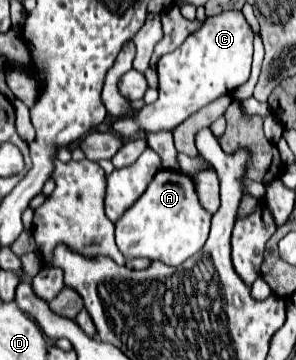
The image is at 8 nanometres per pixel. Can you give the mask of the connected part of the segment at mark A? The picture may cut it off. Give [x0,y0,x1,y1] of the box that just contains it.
[116,171,212,265]

